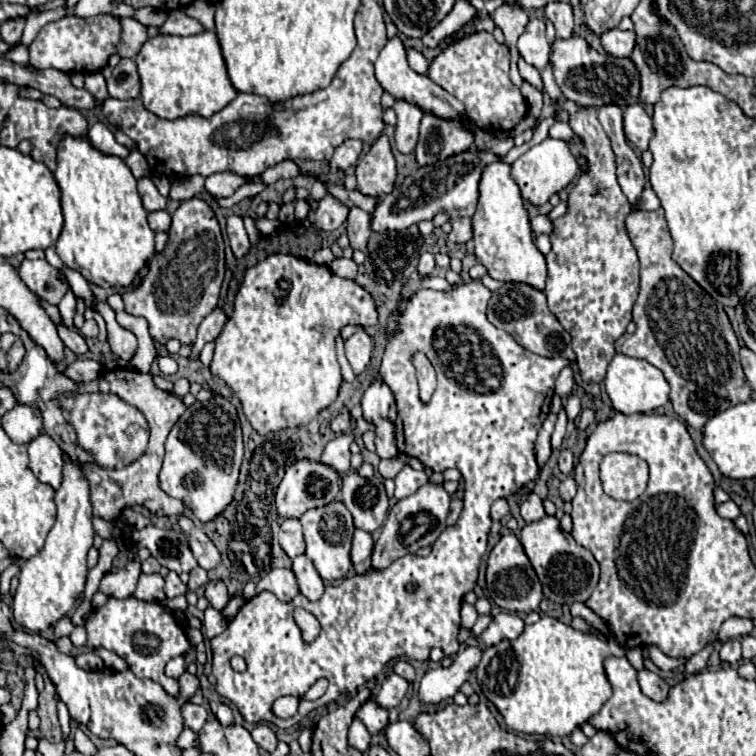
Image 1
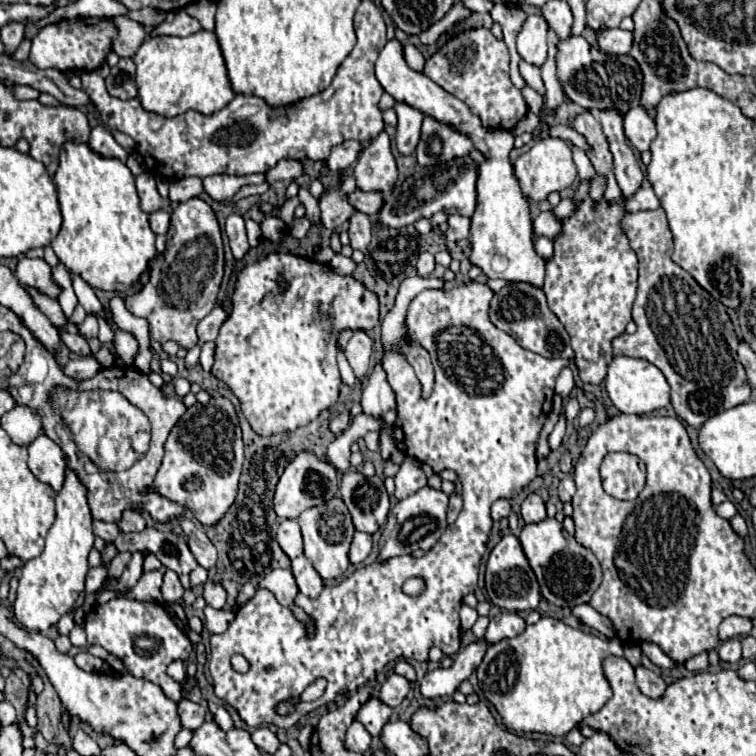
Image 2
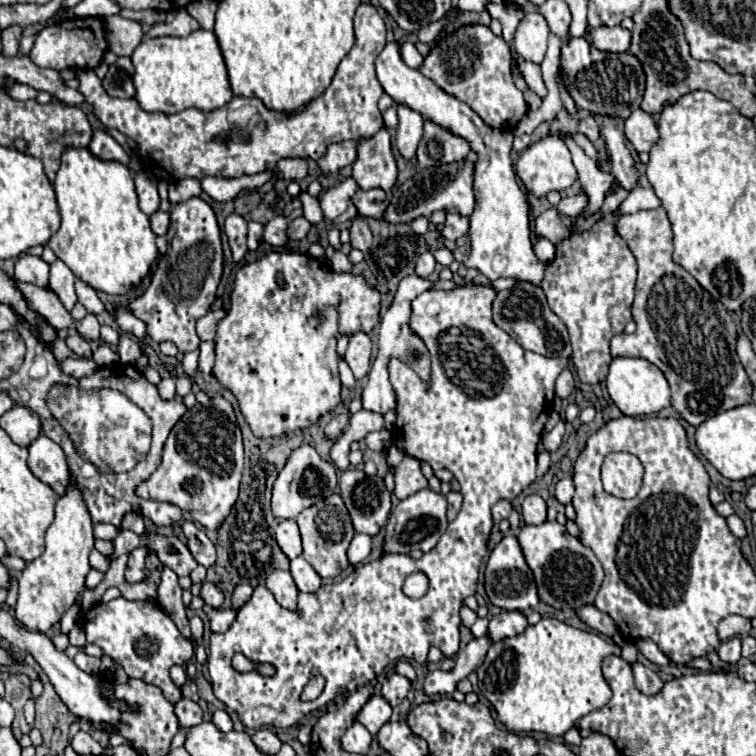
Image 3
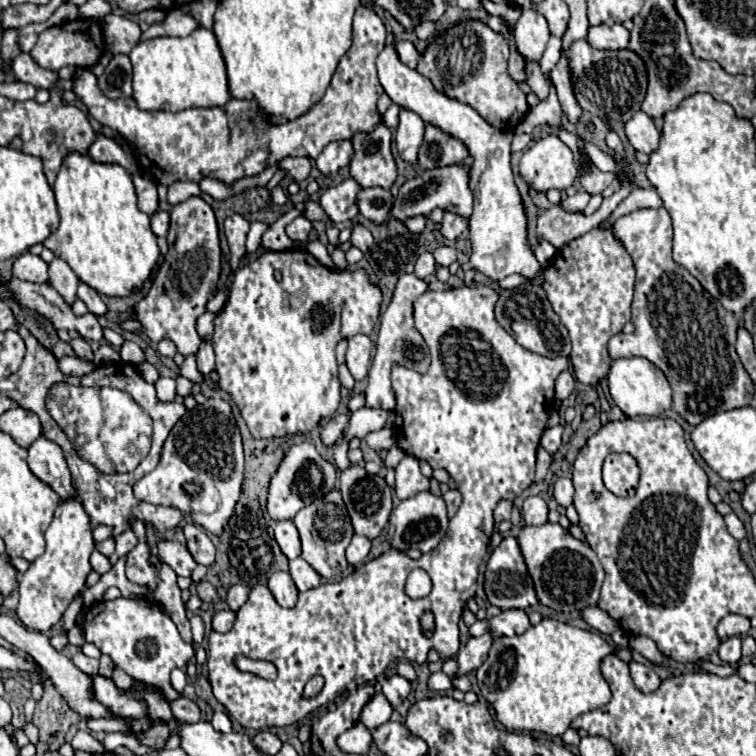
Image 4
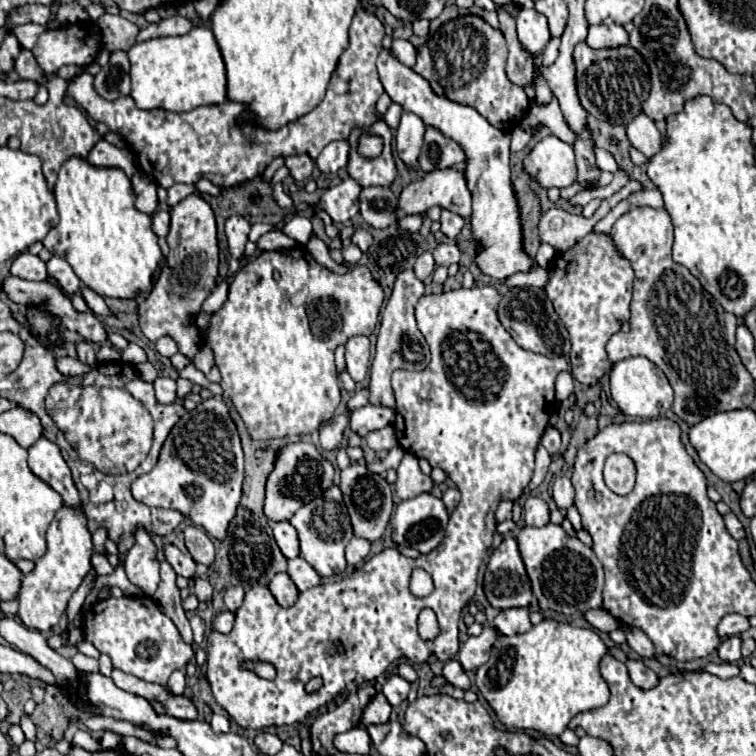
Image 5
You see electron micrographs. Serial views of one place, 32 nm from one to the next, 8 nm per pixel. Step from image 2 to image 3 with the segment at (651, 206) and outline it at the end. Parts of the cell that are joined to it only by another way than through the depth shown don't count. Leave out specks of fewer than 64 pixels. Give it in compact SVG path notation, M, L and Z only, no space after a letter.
M636 162L636 167L640 173L640 177L636 188L628 194L628 198L620 204L620 208L616 210L616 214L632 214L638 210L650 210L650 208L658 208L660 206L660 198L656 196L654 188L648 181L645 171L646 165Z

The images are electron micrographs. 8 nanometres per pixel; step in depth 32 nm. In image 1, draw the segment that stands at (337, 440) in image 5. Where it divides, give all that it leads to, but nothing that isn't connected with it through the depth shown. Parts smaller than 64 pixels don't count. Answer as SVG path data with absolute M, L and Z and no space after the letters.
M342 412L342 414L338 414L338 416L332 420L332 424L330 424L330 428L332 428L336 434L342 434L342 432L346 432L350 426L352 426L350 412Z

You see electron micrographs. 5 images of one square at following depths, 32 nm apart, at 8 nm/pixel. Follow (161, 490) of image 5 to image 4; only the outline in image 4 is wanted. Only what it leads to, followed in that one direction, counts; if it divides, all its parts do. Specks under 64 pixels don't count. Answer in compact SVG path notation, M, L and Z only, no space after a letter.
M198 404L176 422L164 442L158 466L134 484L134 496L142 502L178 508L182 514L190 514L194 524L200 524L206 532L222 536L240 498L242 472L242 438L230 404Z

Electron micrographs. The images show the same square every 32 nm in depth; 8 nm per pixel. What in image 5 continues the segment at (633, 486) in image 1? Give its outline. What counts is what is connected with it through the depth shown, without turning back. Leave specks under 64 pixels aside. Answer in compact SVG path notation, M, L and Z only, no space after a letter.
M612 454L604 466L604 482L616 494L628 494L636 482L636 466L624 454Z

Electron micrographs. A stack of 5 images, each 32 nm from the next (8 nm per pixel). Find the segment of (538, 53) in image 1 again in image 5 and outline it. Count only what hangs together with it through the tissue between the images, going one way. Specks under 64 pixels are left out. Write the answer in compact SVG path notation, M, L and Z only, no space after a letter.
M522 8L522 10L518 10L516 24L518 24L520 42L524 44L524 48L528 52L532 52L532 56L536 56L546 46L546 42L550 40L546 16L536 12L536 10Z

